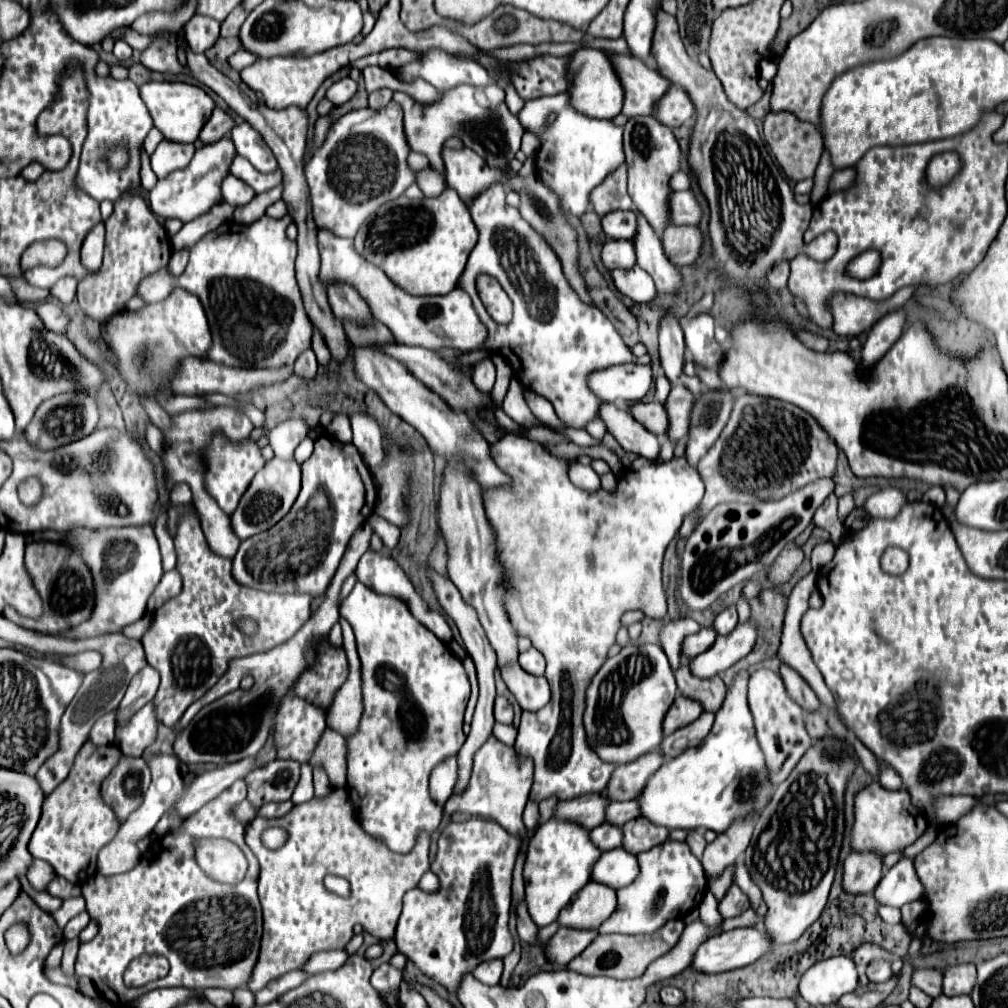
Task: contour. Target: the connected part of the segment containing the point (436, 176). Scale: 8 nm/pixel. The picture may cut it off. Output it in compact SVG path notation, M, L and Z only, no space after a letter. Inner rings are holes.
M427 166L423 170L417 170L415 172L415 184L421 188L421 192L427 198L435 198L435 196L439 196L447 188L445 174L439 172L439 170L435 170L433 166Z

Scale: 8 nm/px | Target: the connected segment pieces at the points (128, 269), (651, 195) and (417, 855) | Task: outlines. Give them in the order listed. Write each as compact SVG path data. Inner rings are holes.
M131 188L123 192L119 200L115 200L115 210L109 216L109 220L105 220L105 228L107 228L107 234L105 234L103 266L93 276L91 274L85 276L77 288L81 310L97 322L103 322L115 312L123 310L123 304L135 296L135 288L139 280L159 270L165 262L165 256L169 260L167 232L157 222L155 214L143 200L139 188ZM163 242L167 242L167 252L163 252L163 246L165 246Z
M635 116L625 124L625 156L629 168L629 196L633 206L649 220L649 224L661 234L669 226L667 220L667 196L671 192L669 178L679 170L681 150L679 144L665 124L659 124L653 116Z
M333 789L323 798L291 808L287 816L275 822L251 822L247 826L247 844L261 864L258 896L263 908L259 958L247 982L251 992L265 988L271 980L291 970L299 970L313 952L343 948L351 940L355 924L361 924L365 932L379 940L393 940L403 894L415 888L429 870L427 832L417 836L409 854L391 852L381 840L363 832L347 790ZM271 826L281 826L289 832L287 844L277 850L261 844L261 832ZM327 874L349 880L349 898L341 898L323 886Z

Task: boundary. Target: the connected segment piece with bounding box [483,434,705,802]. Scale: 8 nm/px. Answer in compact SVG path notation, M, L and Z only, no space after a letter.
M505 434L489 444L489 452L495 464L511 478L507 486L483 492L483 508L495 532L499 564L511 584L505 598L507 616L517 636L529 638L533 648L545 656L545 678L551 686L551 700L545 708L539 712L523 712L515 742L517 752L531 756L535 762L531 798L541 802L555 794L559 800L569 800L581 794L603 792L615 764L599 760L587 746L583 730L585 690L605 662L609 648L615 644L621 616L627 610L641 610L655 620L665 618L667 598L661 582L663 556L669 542L679 532L683 518L699 506L705 492L703 480L695 468L687 466L685 458L657 464L637 456L625 470L625 476L617 480L613 492L603 488L587 492L571 484L567 476L569 462L549 456L539 442Z

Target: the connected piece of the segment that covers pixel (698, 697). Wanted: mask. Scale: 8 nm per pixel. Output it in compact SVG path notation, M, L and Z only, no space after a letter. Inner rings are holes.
M681 658L681 668L675 672L677 688L685 698L691 698L701 704L705 712L717 712L725 700L727 688L719 676L711 680L695 680L691 672L687 672L687 666L691 658Z

